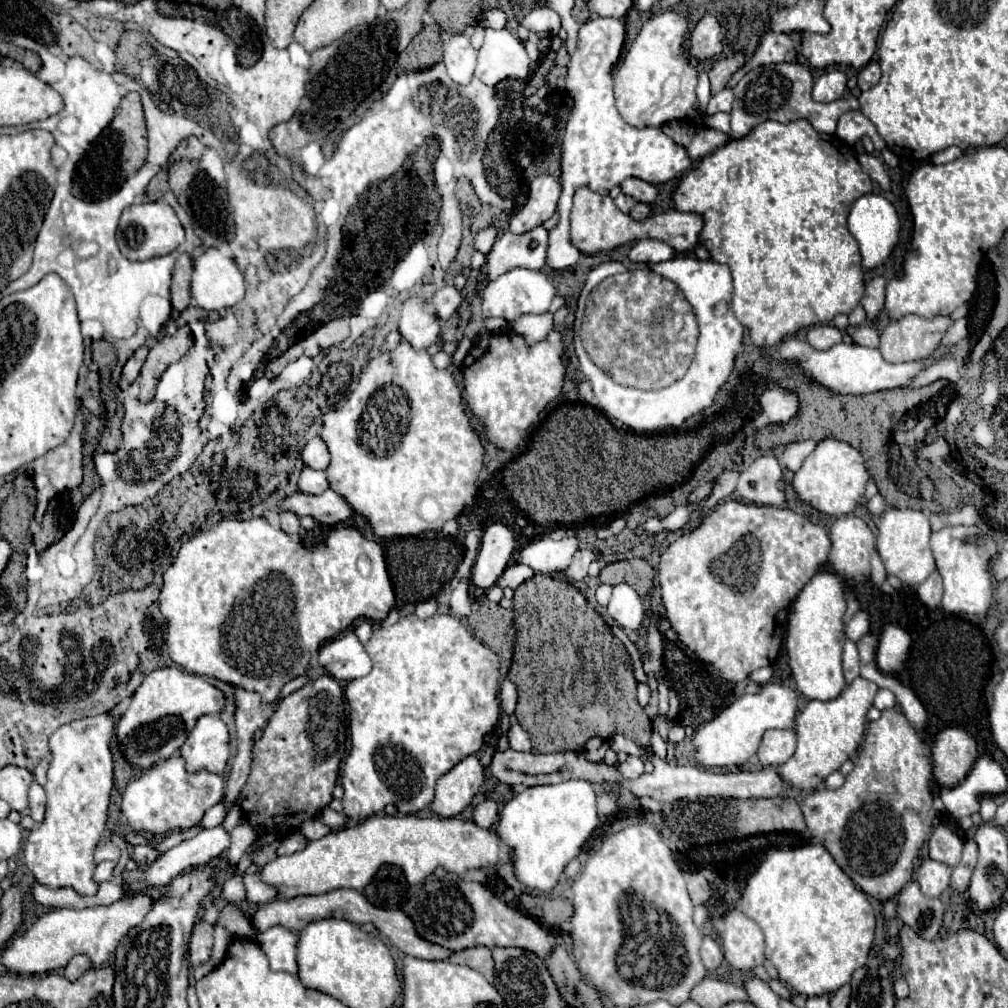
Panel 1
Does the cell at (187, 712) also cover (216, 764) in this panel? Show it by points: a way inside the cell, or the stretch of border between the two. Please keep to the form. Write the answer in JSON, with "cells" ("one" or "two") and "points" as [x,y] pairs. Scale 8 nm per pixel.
{"cells":"two","points":[[178,753],[200,717],[220,714]]}

